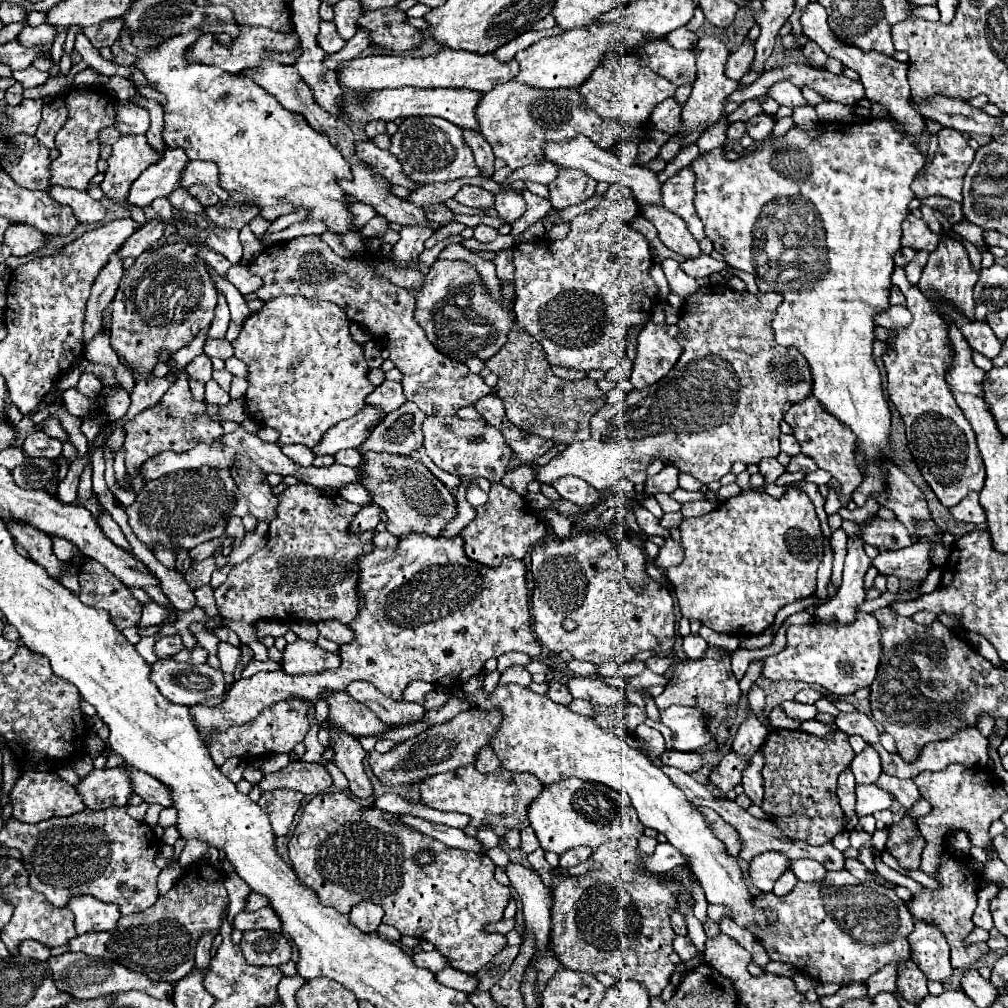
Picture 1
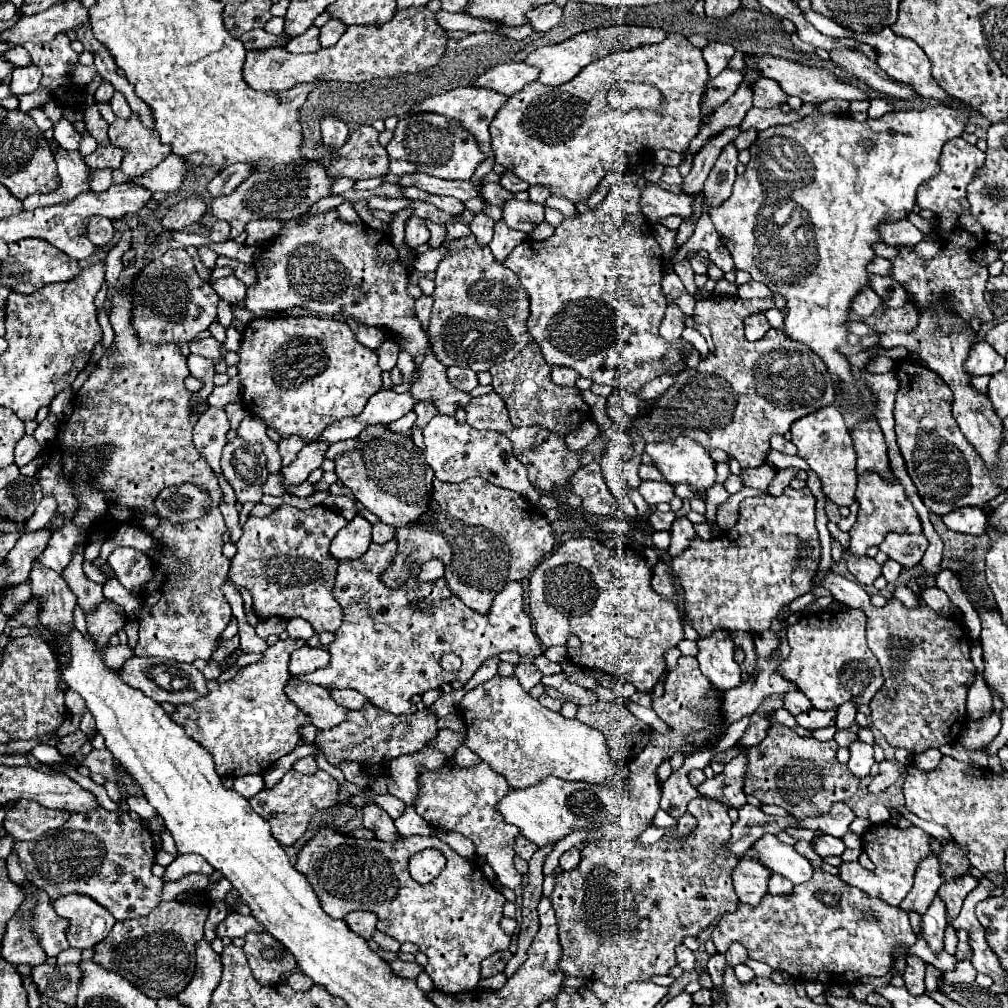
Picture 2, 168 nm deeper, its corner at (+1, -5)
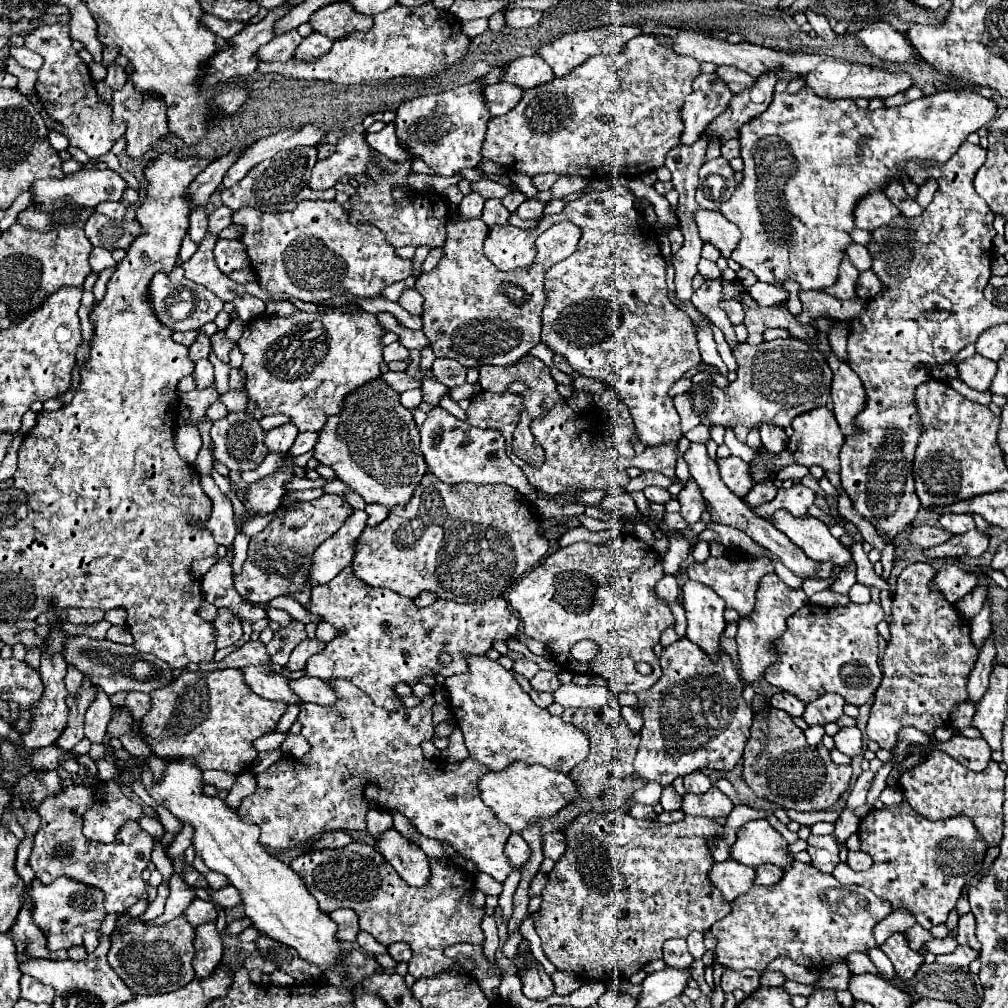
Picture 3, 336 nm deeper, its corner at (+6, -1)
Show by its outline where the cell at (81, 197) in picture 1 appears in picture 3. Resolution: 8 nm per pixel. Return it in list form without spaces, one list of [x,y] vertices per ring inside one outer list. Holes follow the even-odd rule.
[[[94,211],[84,223],[84,231],[94,247],[114,251],[128,249],[128,245],[142,233],[142,227],[138,221],[112,221]]]

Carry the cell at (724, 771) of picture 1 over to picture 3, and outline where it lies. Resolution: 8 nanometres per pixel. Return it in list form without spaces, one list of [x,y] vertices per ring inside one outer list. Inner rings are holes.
[[[620,811],[604,815],[588,813],[580,815],[576,823],[570,823],[564,835],[568,847],[564,859],[548,873],[548,883],[542,889],[540,919],[536,923],[542,949],[558,971],[604,983],[624,981],[646,963],[662,959],[664,941],[688,937],[692,931],[704,933],[730,911],[730,903],[708,877],[714,865],[710,843],[724,837],[724,825],[716,819],[686,815],[678,823],[664,825],[660,821],[634,819]]]

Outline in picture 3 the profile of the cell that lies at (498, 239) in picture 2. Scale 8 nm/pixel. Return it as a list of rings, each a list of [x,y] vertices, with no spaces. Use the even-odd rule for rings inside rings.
[[[488,199],[484,203],[484,211],[482,211],[482,221],[488,225],[488,227],[506,227],[510,225],[508,223],[508,217],[510,217],[510,211],[502,205],[500,199]]]

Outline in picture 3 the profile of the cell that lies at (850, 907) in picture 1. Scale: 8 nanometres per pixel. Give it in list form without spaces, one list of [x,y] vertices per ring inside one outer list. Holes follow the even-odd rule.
[[[794,861],[794,865],[788,867],[788,873],[784,871],[780,883],[772,887],[754,885],[746,895],[740,895],[730,905],[732,911],[724,919],[714,923],[710,931],[716,937],[716,949],[714,949],[716,961],[736,971],[742,971],[746,967],[764,971],[766,965],[776,957],[788,957],[798,965],[822,973],[830,965],[846,961],[846,957],[852,951],[868,953],[870,949],[878,947],[874,941],[874,927],[878,921],[882,921],[886,915],[892,913],[892,905],[884,899],[878,899],[868,889],[862,889],[858,885],[840,885],[832,875],[820,873],[814,865],[800,861]]]

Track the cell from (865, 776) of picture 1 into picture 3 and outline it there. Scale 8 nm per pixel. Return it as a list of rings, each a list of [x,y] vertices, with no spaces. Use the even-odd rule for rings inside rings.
[[[842,727],[838,735],[834,735],[836,749],[842,751],[848,757],[862,755],[864,745],[862,745],[862,733],[858,727]]]

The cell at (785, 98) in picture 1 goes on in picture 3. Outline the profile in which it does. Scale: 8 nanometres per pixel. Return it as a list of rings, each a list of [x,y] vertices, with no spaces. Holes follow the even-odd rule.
[[[718,67],[716,73],[720,75],[720,79],[726,81],[726,85],[732,89],[732,93],[740,93],[740,91],[746,91],[750,89],[752,85],[756,85],[756,77],[744,73],[744,71],[738,71],[736,67]]]

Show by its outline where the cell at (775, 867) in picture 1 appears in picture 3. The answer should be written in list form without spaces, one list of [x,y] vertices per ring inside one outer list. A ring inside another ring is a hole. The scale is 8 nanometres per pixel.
[[[728,859],[722,863],[714,863],[710,871],[710,879],[712,883],[716,883],[716,887],[720,887],[720,891],[724,893],[724,899],[734,901],[736,897],[748,893],[748,889],[754,885],[756,871],[748,865]]]

